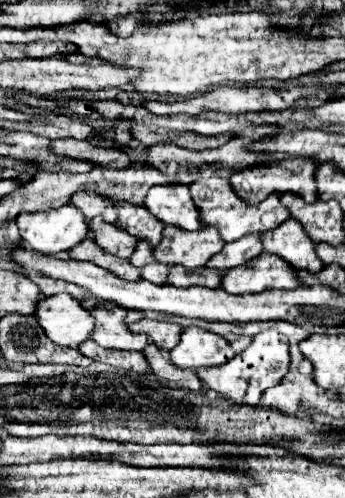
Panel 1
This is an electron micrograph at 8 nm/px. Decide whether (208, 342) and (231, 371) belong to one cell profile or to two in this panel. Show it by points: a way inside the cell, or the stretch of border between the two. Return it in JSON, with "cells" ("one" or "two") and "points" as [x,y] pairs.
{"cells":"two","points":[[196,369],[200,369],[201,367],[224,365],[226,362],[231,361],[231,359],[234,358],[235,354]]}

